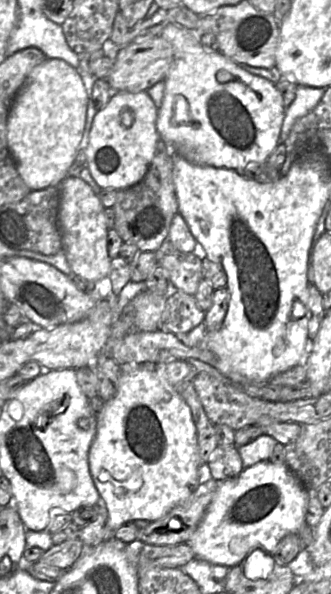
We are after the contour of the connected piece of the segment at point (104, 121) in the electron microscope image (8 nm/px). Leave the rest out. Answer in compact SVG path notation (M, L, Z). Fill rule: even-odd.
M113 91L107 105L96 113L85 153L90 173L103 190L120 191L144 178L160 138L156 127L157 116L158 107L146 91Z

